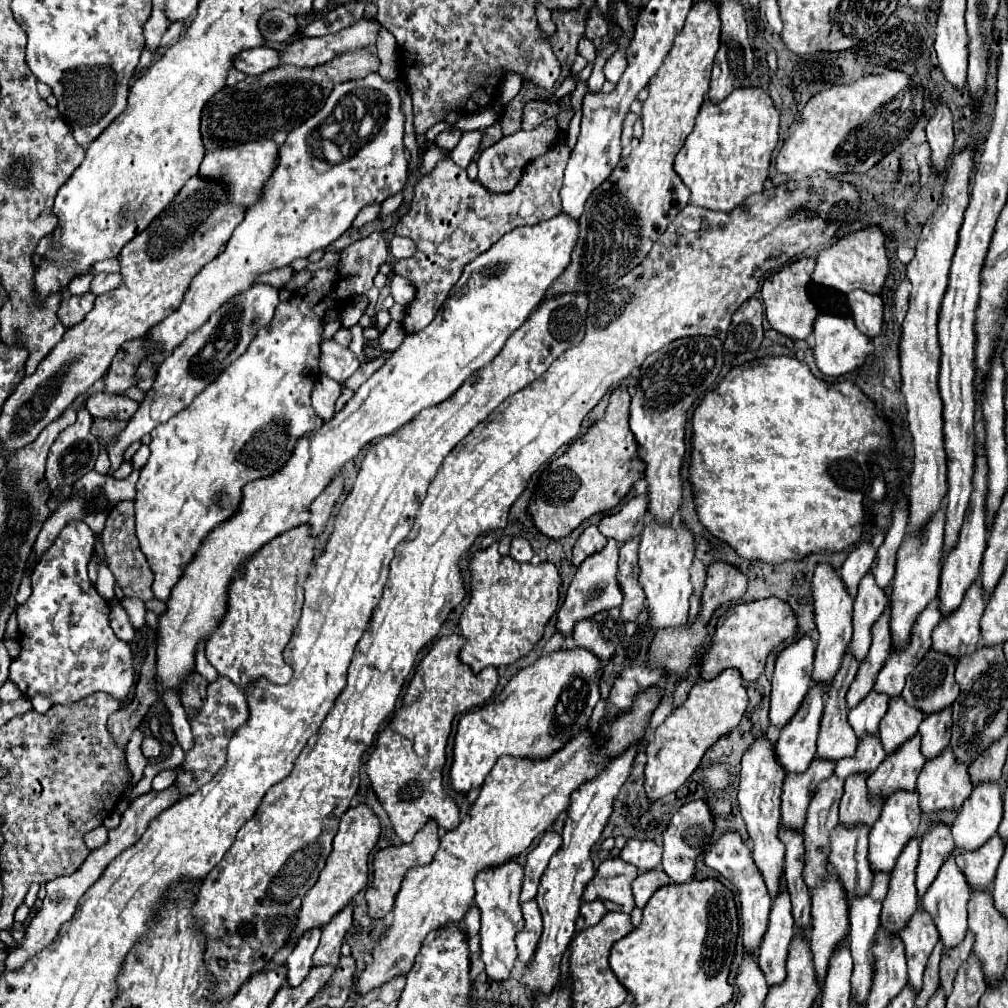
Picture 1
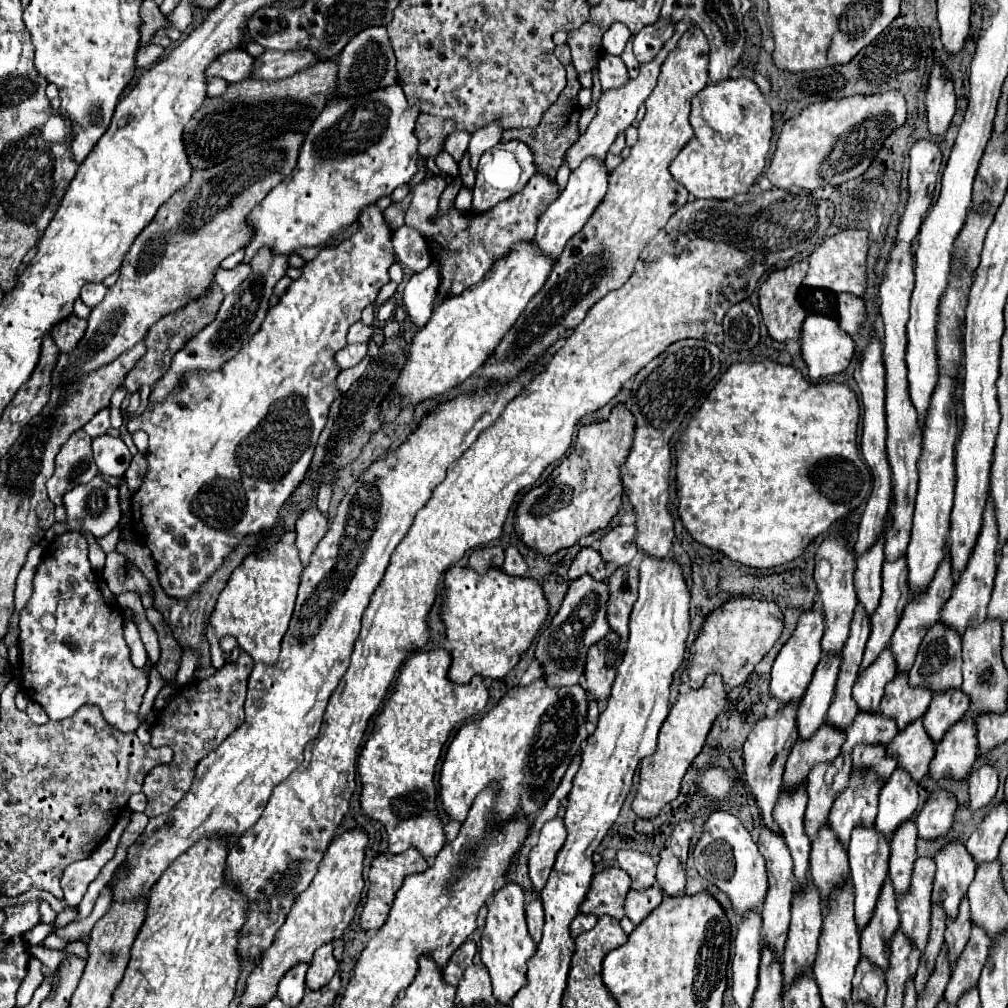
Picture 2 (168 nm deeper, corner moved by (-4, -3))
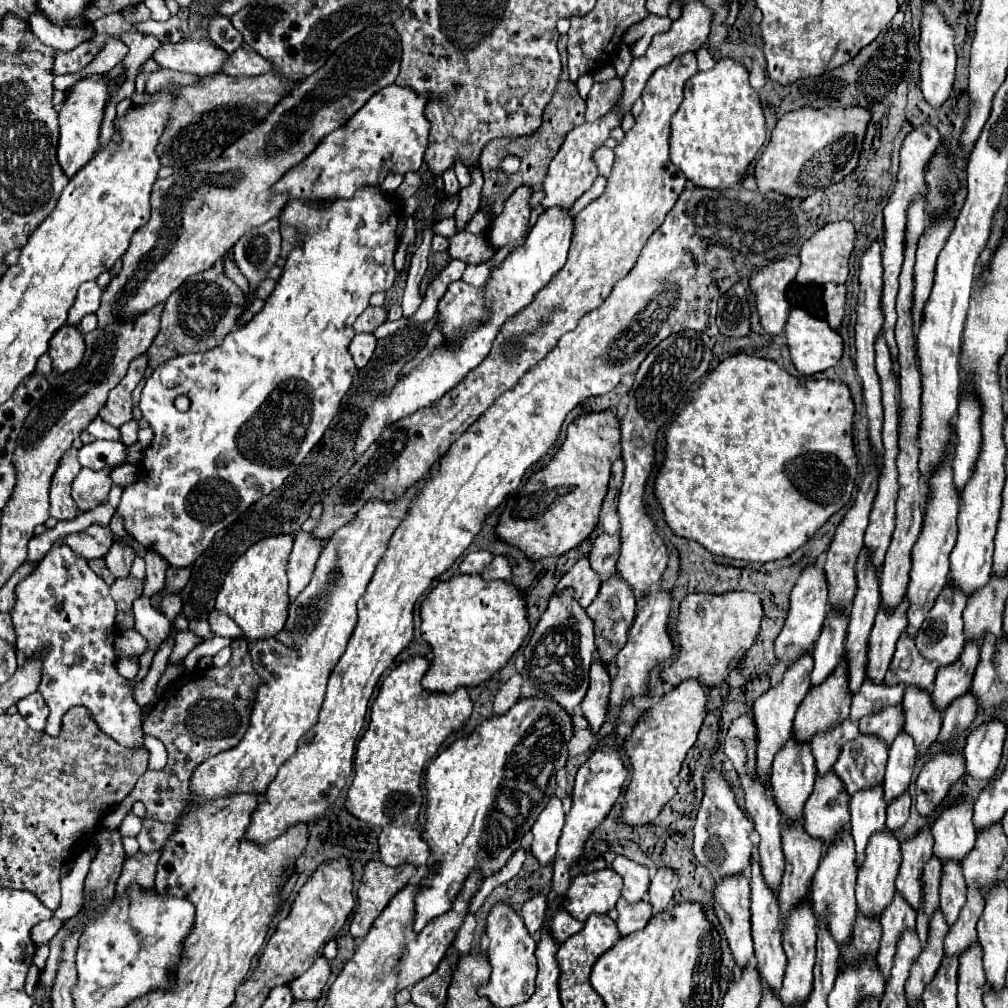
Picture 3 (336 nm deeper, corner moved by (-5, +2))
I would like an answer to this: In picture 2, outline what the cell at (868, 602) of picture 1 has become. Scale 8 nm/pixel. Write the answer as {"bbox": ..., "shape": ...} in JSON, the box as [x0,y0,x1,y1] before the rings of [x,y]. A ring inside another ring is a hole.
{"bbox":[855,538,883,616],"shape":[[[883,538],[857,560],[855,592],[867,616],[873,616],[881,600],[881,566],[883,566]]]}

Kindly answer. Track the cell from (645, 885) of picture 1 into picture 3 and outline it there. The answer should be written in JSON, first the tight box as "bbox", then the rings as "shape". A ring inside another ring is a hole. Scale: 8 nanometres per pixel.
{"bbox":[616,899,652,937],"shape":[[[618,899],[616,911],[618,911],[616,925],[622,937],[630,935],[632,931],[644,929],[652,917],[652,907],[648,905],[648,901],[638,901],[636,905],[628,905],[624,899]]]}

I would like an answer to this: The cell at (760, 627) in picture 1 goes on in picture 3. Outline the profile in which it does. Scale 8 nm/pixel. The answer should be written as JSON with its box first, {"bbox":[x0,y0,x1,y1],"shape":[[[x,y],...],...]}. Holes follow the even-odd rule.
{"bbox":[660,591,762,687],"shape":[[[728,591],[722,595],[694,593],[684,597],[678,613],[678,653],[672,663],[660,671],[662,681],[678,685],[692,677],[704,687],[720,685],[726,675],[738,665],[740,657],[756,643],[756,635],[762,621],[760,597],[746,591]]]}

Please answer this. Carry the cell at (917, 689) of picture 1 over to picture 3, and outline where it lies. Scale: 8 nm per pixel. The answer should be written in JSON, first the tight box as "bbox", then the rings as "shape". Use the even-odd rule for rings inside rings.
{"bbox":[916,581,966,665],"shape":[[[948,581],[946,587],[942,589],[942,593],[938,595],[934,607],[926,615],[918,635],[916,635],[916,647],[918,647],[920,653],[924,653],[924,657],[934,659],[940,665],[952,665],[954,661],[958,661],[958,657],[960,657],[960,653],[964,649],[964,643],[966,643],[966,637],[962,633],[964,605],[966,605],[966,595],[962,591],[958,591],[958,589],[954,589],[952,583]]]}

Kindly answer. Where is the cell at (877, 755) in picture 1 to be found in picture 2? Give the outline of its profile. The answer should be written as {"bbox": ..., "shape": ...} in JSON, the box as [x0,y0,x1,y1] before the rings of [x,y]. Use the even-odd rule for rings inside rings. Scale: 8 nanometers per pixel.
{"bbox":[841,714,895,754],"shape":[[[857,714],[855,726],[847,730],[847,740],[843,744],[841,754],[851,754],[857,744],[883,744],[887,746],[895,734],[895,722],[887,722],[887,718],[879,718],[879,714]]]}

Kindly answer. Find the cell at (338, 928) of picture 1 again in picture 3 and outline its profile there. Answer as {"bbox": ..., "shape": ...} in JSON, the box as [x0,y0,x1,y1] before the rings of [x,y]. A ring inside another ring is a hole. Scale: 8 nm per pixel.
{"bbox":[290,957,330,1001],"shape":[[[320,957],[304,975],[290,983],[294,1001],[316,1001],[330,977],[330,963]]]}

